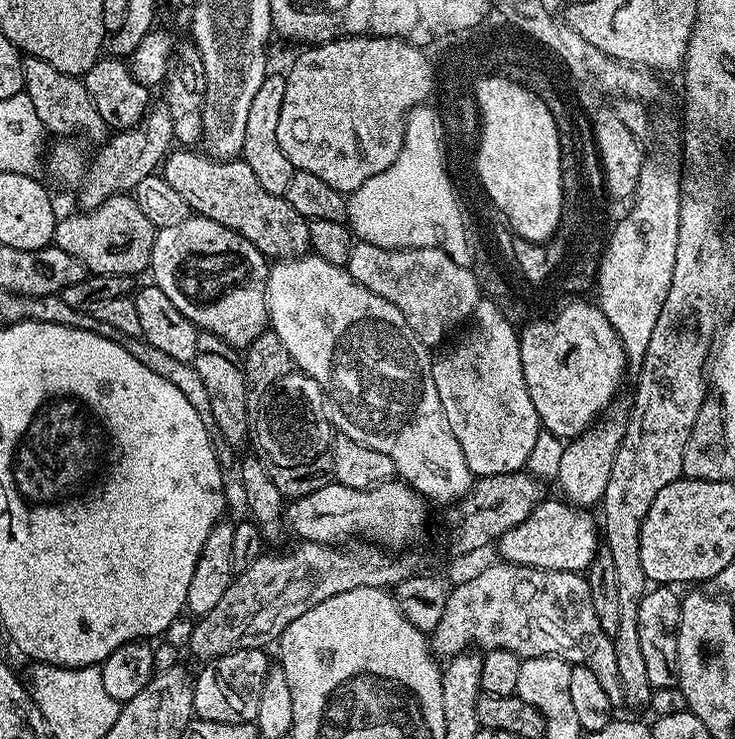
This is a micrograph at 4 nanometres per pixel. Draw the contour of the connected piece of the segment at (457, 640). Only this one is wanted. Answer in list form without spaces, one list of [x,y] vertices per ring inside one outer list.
[[[495,563],[449,591],[442,622],[430,633],[433,653],[440,658],[451,658],[475,646],[480,650],[505,648],[521,658],[557,656],[567,664],[594,670],[612,705],[623,705],[622,678],[618,678],[613,637],[598,626],[587,579],[578,572]]]

